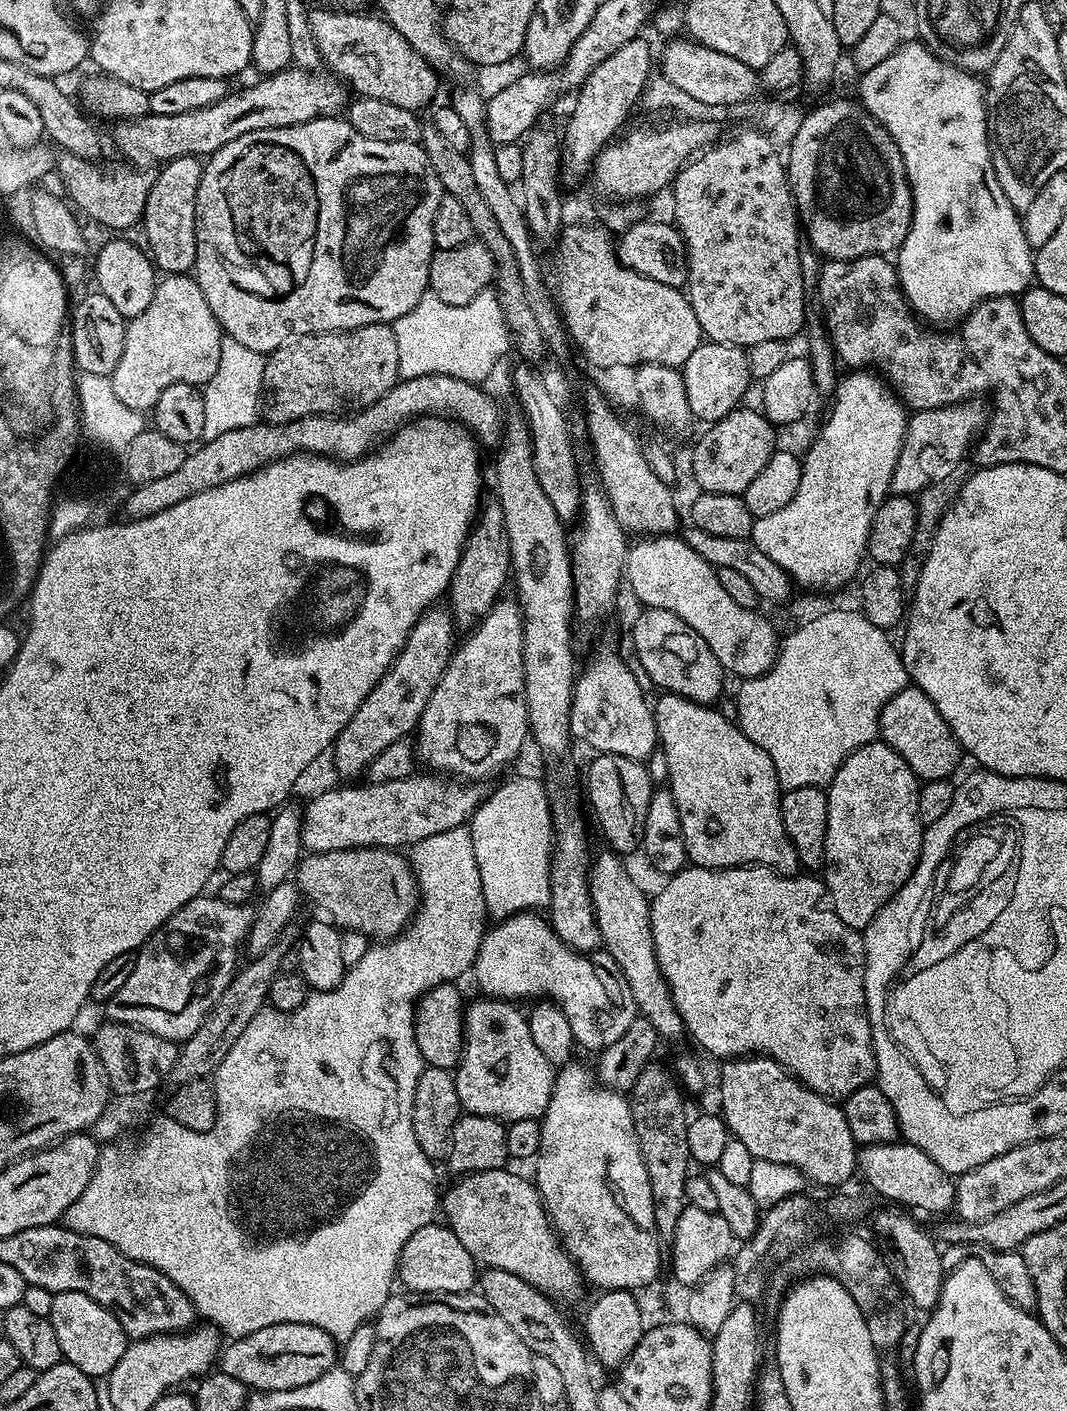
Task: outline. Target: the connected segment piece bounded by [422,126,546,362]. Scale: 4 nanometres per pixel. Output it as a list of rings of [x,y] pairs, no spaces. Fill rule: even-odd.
[[[431,126],[425,127],[422,132],[422,147],[426,155],[430,158],[430,166],[438,174],[442,182],[445,193],[458,202],[466,209],[467,216],[470,217],[470,226],[474,226],[474,237],[479,243],[490,250],[490,254],[496,263],[496,275],[494,277],[494,287],[498,294],[498,302],[502,306],[502,314],[508,323],[511,343],[520,351],[521,361],[536,362],[546,356],[546,345],[544,343],[544,332],[538,328],[538,321],[534,318],[534,310],[526,298],[526,286],[522,286],[522,274],[518,268],[518,258],[514,256],[514,249],[510,246],[506,234],[502,234],[501,227],[498,226],[497,219],[490,211],[490,206],[486,203],[486,197],[482,195],[482,190],[478,190],[478,182],[474,182],[474,173],[470,170],[470,162],[465,153],[454,150],[438,134],[438,130]]]

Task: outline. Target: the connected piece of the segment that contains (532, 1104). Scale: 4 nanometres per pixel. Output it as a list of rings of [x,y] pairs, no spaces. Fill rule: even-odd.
[[[479,998],[467,1005],[464,1009],[464,1052],[460,1056],[460,1062],[454,1069],[456,1085],[458,1086],[458,1098],[460,1099],[461,1109],[465,1113],[474,1116],[489,1116],[501,1122],[513,1124],[519,1120],[540,1120],[544,1115],[544,1111],[548,1109],[548,1103],[552,1097],[552,1088],[556,1084],[556,1072],[554,1065],[546,1062],[546,1058],[542,1058],[542,1050],[538,1050],[537,1044],[534,1042],[534,1037],[530,1035],[530,1026],[528,1025],[528,1016],[525,1013],[520,1013],[515,1003],[503,998]]]

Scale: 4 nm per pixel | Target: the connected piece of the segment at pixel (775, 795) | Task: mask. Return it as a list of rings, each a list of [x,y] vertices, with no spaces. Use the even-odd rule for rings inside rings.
[[[671,694],[661,697],[654,704],[656,739],[659,751],[664,751],[664,764],[668,767],[666,784],[678,806],[678,818],[682,822],[682,838],[686,842],[689,861],[698,868],[763,866],[782,876],[797,875],[802,865],[796,847],[786,834],[786,826],[782,826],[782,789],[776,781],[770,754],[750,742],[739,724],[729,717],[728,721],[719,712],[719,707],[695,704],[693,700]]]

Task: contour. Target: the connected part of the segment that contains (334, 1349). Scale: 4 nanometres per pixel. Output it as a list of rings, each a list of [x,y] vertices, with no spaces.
[[[282,1322],[274,1326],[262,1326],[254,1334],[229,1339],[221,1347],[218,1357],[219,1371],[238,1378],[250,1390],[273,1392],[294,1390],[294,1386],[306,1386],[314,1378],[322,1378],[326,1370],[337,1367],[338,1341],[326,1330],[302,1322]]]

